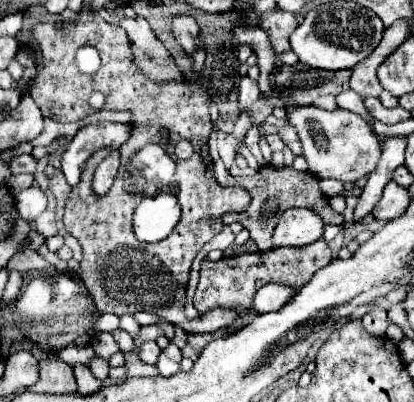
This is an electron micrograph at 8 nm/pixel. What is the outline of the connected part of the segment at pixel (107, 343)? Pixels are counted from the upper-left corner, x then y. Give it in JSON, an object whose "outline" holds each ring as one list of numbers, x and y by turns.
{"outline":[[102,332,102,334,98,334,98,338,94,340,92,348,94,348,96,356,100,356,100,358,110,358,112,354,118,352,118,344,116,344,116,340,112,338,110,332]]}

